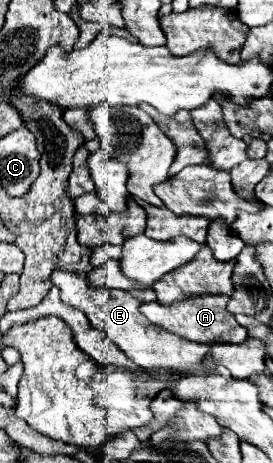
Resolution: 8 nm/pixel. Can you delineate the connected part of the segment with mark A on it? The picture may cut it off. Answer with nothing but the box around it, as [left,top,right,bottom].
[140,296,248,344]

